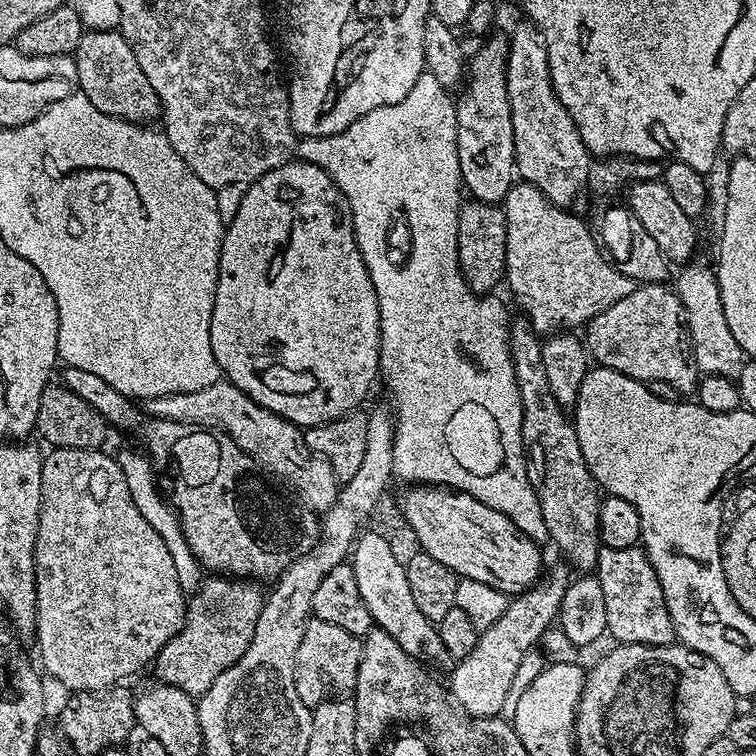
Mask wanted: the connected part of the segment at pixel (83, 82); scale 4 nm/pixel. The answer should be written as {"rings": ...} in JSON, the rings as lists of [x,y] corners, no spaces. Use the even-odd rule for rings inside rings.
{"rings":[[[89,32],[78,42],[75,50],[76,65],[78,66],[79,91],[102,114],[116,116],[131,124],[147,125],[152,119],[159,117],[162,105],[158,94],[154,94],[154,86],[142,74],[142,66],[138,66],[138,58],[134,58],[134,50],[130,42],[119,32]]]}

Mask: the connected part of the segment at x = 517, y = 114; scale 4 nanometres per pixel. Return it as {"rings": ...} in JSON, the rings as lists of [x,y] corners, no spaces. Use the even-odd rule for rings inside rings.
{"rings":[[[523,22],[508,36],[506,94],[510,98],[510,118],[514,126],[516,174],[525,184],[533,184],[551,204],[571,209],[585,191],[593,157],[574,126],[574,118],[558,102],[550,78],[550,62],[540,29]]]}

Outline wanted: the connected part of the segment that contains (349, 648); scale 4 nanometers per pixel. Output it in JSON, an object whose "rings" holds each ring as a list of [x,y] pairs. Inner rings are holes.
{"rings":[[[309,619],[306,634],[302,634],[302,646],[298,646],[294,674],[298,698],[302,698],[308,708],[317,708],[321,700],[325,699],[324,688],[333,688],[336,694],[348,694],[355,689],[361,643],[361,637],[342,630],[342,626],[334,626],[334,622]]]}

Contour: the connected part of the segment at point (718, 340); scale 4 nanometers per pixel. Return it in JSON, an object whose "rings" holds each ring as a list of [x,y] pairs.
{"rings":[[[700,254],[693,257],[681,267],[683,269],[678,274],[676,284],[674,283],[674,291],[686,310],[688,336],[691,338],[692,356],[697,369],[705,375],[734,380],[741,373],[746,357],[726,323],[715,267],[702,256]]]}

